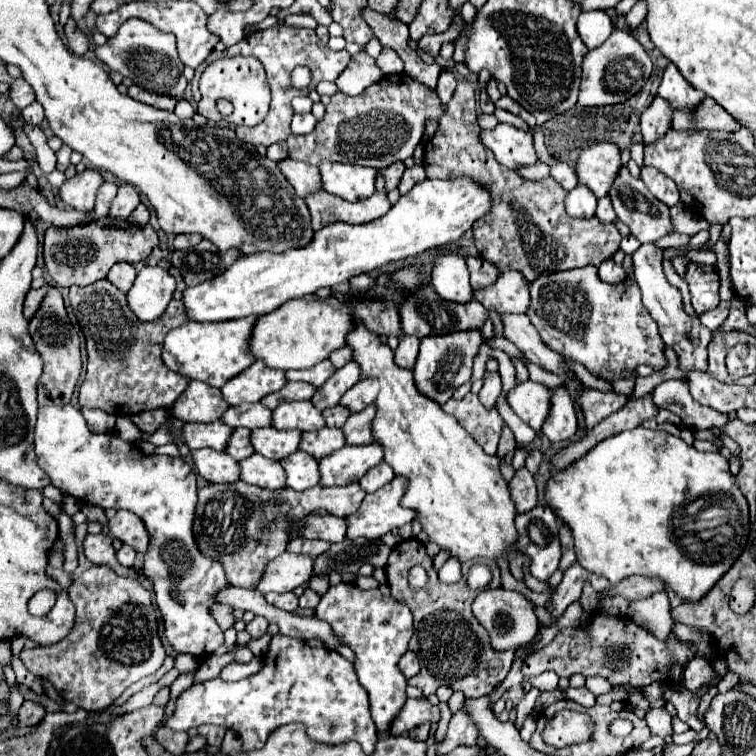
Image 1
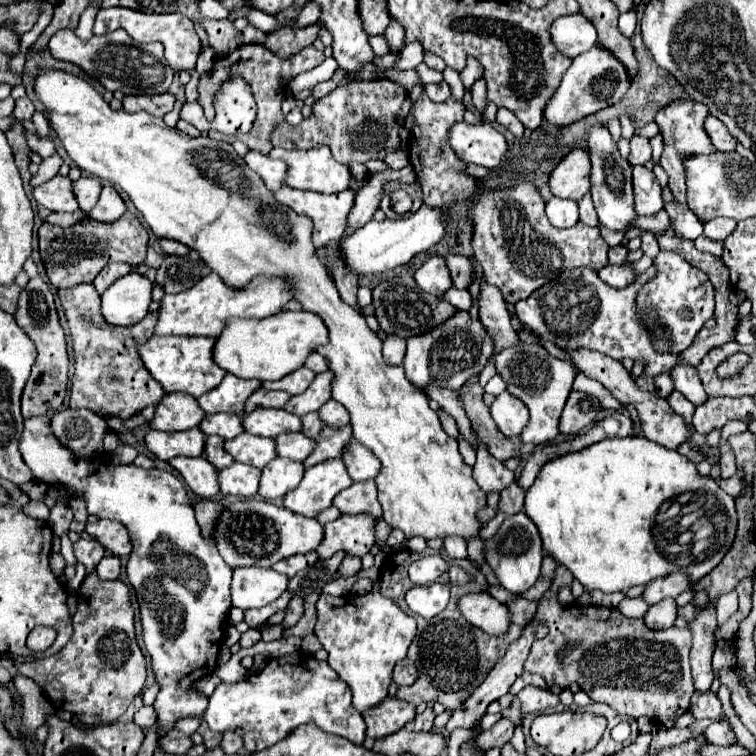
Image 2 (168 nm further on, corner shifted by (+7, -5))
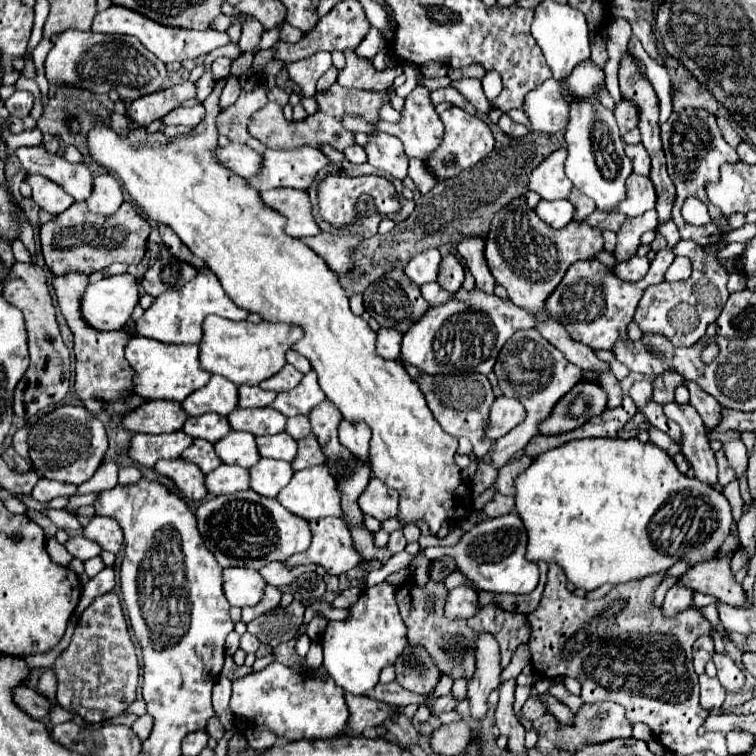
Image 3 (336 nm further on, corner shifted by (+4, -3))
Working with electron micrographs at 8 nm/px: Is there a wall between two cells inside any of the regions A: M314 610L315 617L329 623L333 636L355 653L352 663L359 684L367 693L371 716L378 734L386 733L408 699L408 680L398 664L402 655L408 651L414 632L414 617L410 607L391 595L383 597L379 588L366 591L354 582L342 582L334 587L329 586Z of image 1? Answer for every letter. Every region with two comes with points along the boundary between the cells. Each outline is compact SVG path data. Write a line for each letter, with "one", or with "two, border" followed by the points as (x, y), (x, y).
A: one

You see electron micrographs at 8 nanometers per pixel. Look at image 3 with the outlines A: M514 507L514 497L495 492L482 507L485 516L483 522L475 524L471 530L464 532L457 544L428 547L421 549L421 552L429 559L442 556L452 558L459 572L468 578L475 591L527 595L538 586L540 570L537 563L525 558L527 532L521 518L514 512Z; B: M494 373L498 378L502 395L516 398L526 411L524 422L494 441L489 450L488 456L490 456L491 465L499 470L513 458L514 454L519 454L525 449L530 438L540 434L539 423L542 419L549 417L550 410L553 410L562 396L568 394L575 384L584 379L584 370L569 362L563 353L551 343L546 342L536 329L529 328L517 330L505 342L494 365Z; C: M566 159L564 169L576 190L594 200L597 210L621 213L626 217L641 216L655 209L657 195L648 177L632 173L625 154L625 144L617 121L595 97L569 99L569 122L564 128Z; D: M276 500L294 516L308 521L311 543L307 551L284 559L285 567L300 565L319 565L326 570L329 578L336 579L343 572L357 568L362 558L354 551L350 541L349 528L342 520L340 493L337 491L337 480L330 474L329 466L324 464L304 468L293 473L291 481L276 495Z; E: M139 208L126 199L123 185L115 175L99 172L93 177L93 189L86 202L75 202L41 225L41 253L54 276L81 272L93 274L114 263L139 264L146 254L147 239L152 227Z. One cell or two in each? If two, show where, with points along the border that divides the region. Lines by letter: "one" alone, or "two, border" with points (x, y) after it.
A: two, border (513, 511), (499, 515), (485, 518)
B: one
C: two, border (631, 172), (626, 177), (624, 183), (625, 196), (614, 210)
D: two, border (341, 517), (326, 516), (308, 521)
E: two, border (126, 199), (113, 213), (108, 215), (94, 213), (85, 204), (86, 202)

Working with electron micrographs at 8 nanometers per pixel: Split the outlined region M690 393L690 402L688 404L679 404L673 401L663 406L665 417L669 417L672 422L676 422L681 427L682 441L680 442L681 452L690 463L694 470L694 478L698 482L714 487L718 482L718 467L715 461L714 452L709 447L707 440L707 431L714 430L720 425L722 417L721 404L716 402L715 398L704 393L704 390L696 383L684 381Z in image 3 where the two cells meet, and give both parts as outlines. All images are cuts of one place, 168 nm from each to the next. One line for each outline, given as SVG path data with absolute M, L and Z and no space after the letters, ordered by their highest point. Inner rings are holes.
M684 381L684 386L687 386L690 393L690 402L693 409L697 410L703 425L707 431L714 430L720 425L722 417L721 404L716 402L715 398L704 393L704 390L696 383Z
M673 401L663 406L665 417L681 427L681 452L694 470L698 482L714 487L718 482L718 467L714 452L709 447L707 428L691 404L679 404Z

